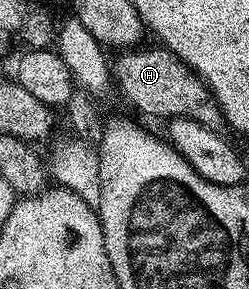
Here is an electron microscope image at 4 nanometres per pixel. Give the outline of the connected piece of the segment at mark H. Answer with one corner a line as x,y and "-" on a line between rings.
130,47
112,61
112,77
116,89
126,96
126,101
134,109
147,113
150,117
191,117
204,127
218,129
224,118
218,110
218,104
210,90
202,84
198,74
193,73
175,53
165,47
146,49
147,47

